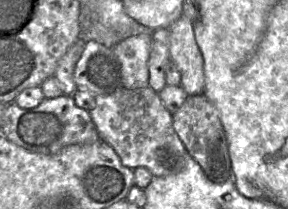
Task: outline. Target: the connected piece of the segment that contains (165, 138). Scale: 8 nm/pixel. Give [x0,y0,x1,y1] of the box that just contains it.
[89,87,190,176]

